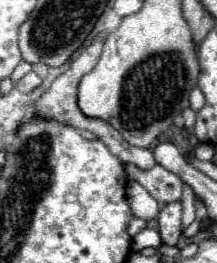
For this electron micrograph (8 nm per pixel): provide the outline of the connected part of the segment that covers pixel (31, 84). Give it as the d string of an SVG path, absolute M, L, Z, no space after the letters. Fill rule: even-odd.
M28 72L16 86L18 86L18 90L22 90L22 92L32 92L32 90L36 90L40 84L42 84L42 78L40 78L36 72Z

